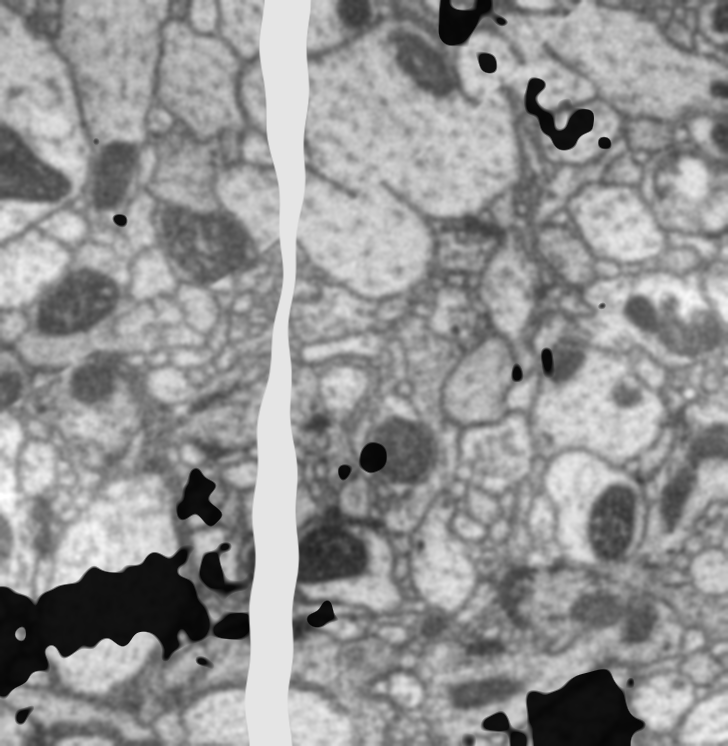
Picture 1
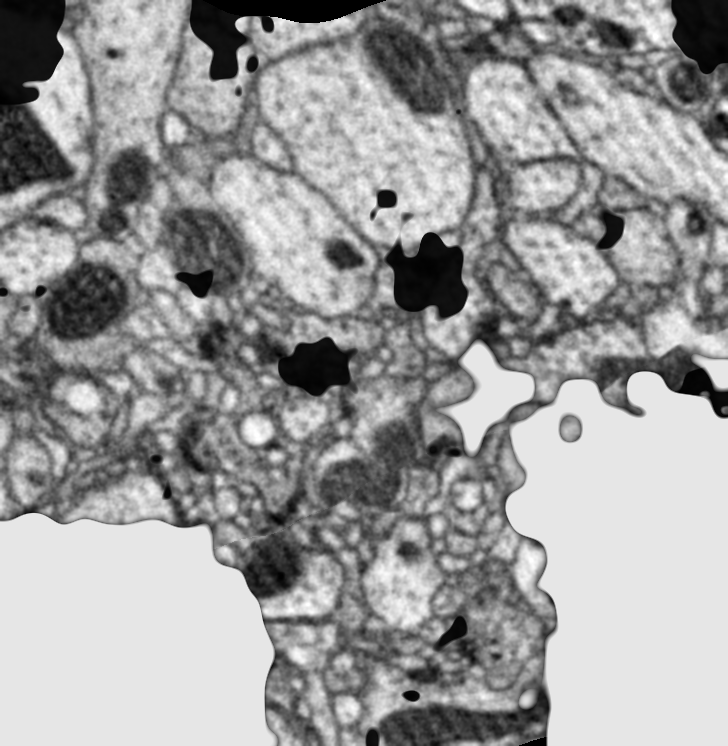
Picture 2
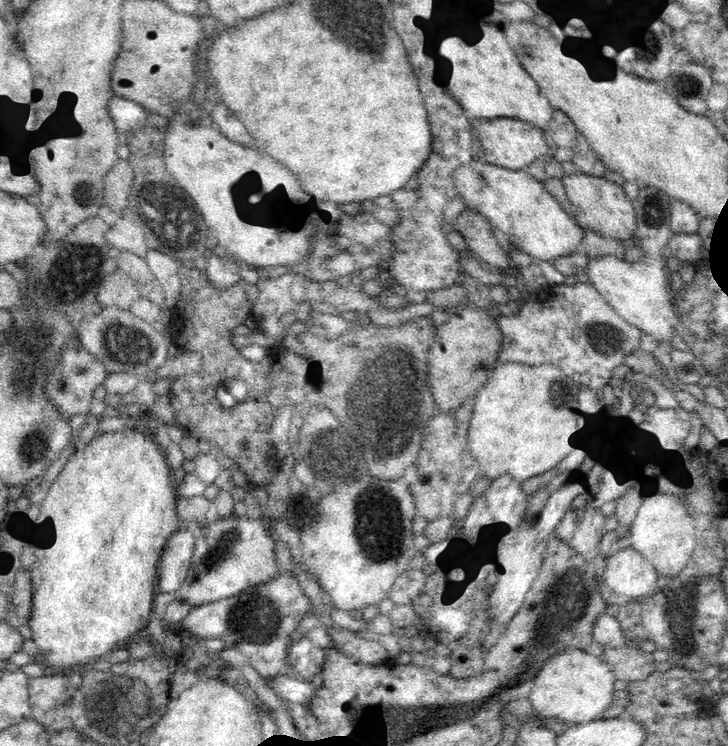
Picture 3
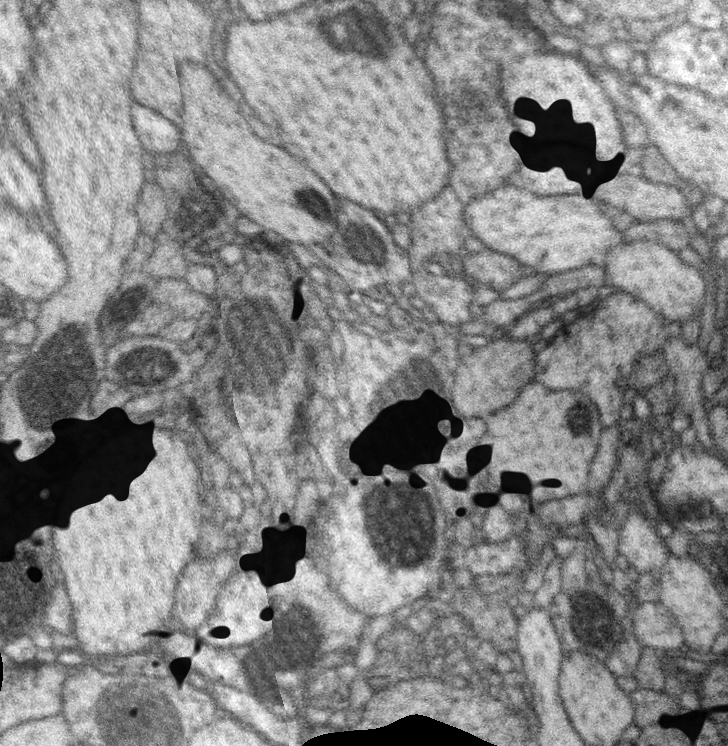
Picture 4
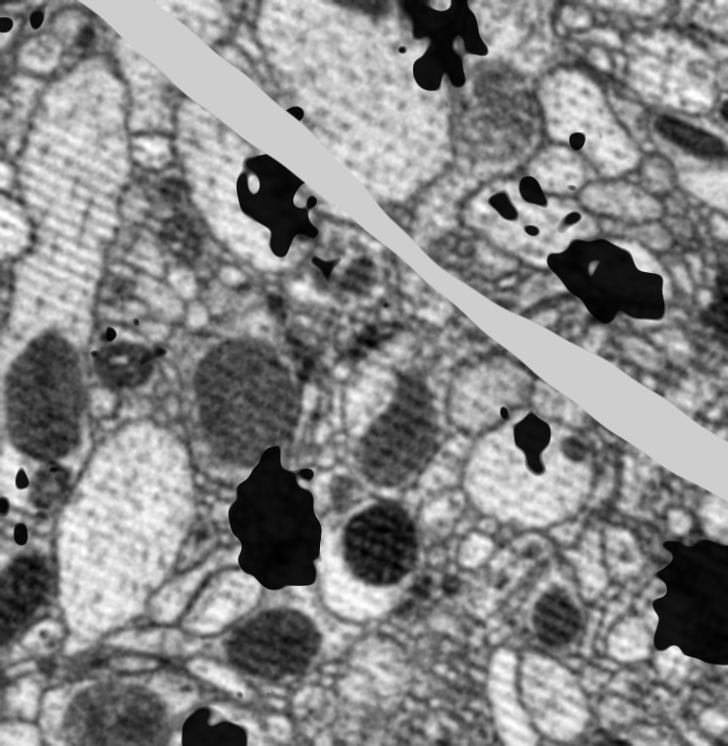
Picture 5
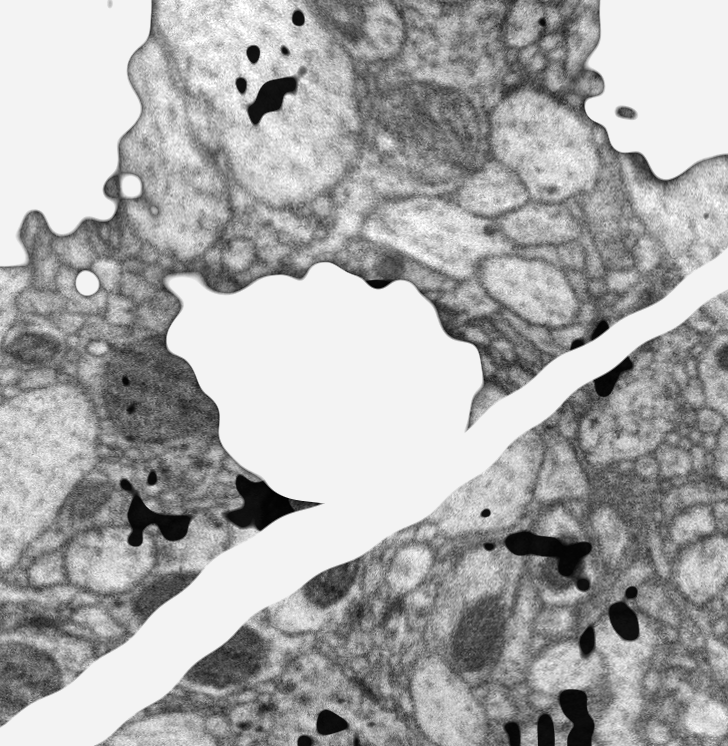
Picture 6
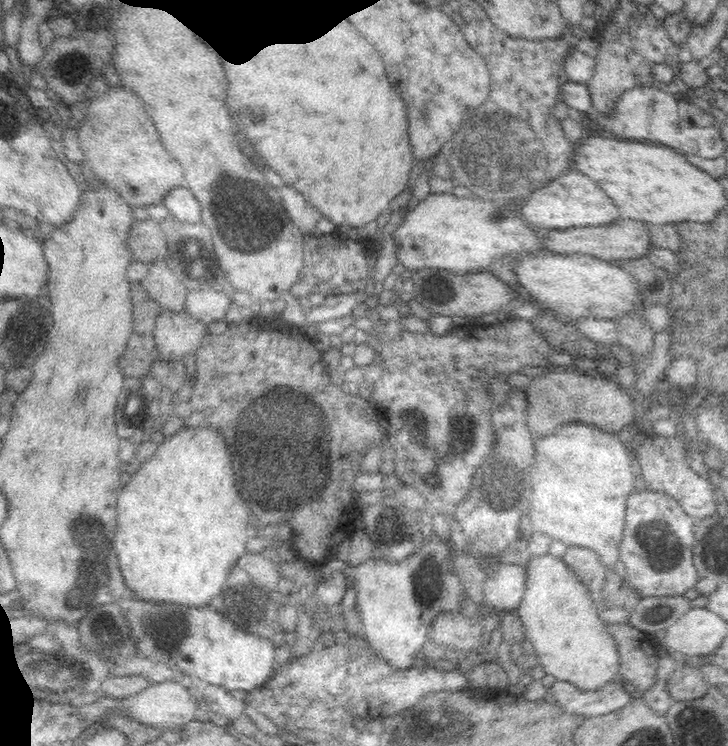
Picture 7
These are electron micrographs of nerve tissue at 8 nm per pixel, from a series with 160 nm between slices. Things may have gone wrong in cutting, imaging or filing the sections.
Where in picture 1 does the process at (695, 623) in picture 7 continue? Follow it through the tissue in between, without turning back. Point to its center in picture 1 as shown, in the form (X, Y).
(713, 573)

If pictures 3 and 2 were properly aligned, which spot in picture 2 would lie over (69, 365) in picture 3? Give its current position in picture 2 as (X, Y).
(83, 390)

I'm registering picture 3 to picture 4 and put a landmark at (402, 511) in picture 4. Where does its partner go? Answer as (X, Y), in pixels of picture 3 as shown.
(376, 505)

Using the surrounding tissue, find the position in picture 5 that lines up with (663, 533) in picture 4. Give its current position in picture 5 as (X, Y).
(656, 555)

